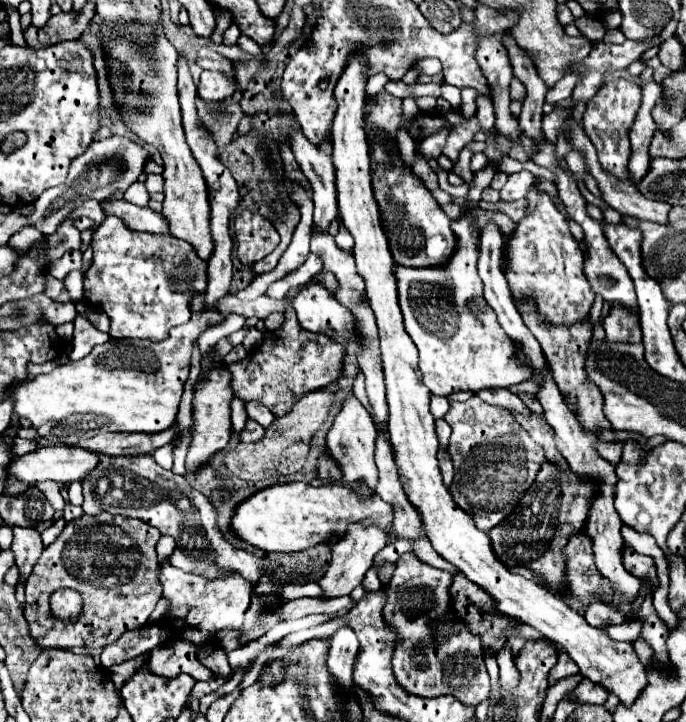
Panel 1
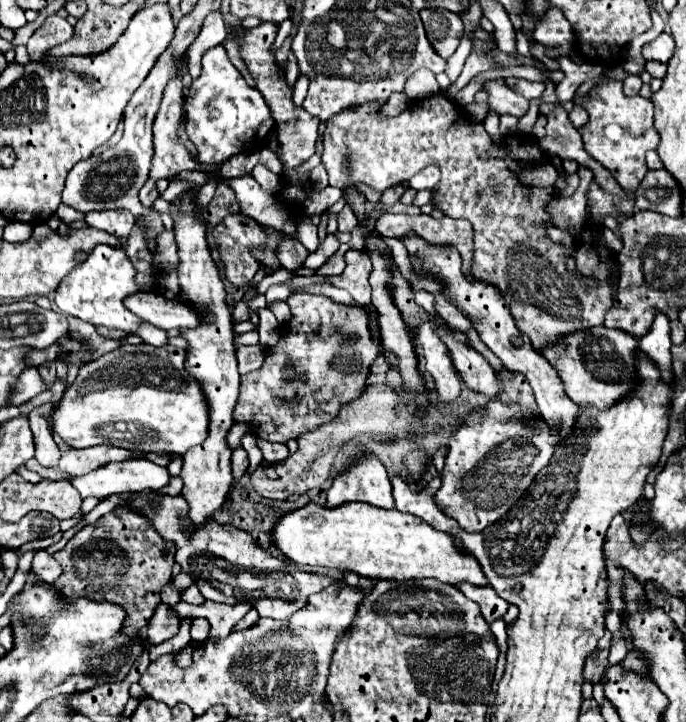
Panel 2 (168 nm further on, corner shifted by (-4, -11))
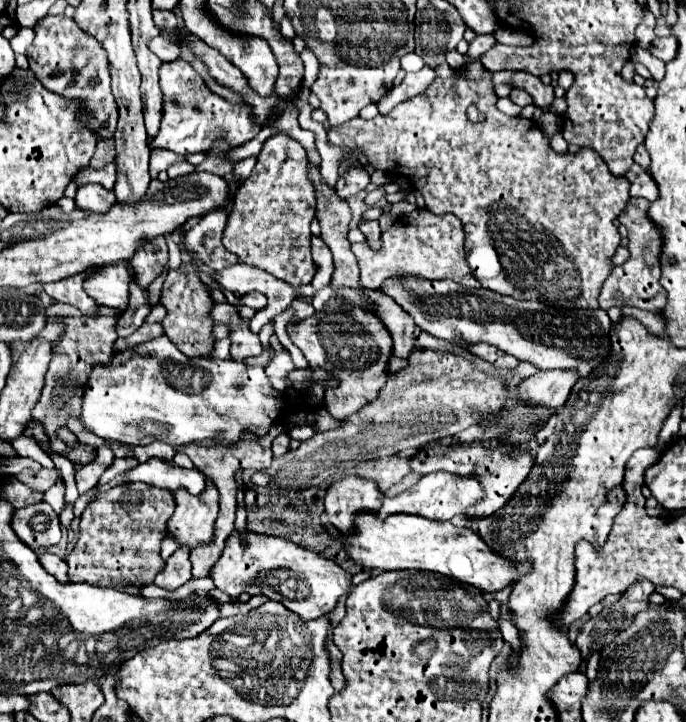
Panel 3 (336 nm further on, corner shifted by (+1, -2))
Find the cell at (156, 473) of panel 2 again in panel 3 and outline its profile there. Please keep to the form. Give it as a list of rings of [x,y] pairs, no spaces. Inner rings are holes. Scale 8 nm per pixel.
[[[151,458],[127,470],[125,484],[129,482],[145,482],[149,486],[157,486],[165,490],[177,490],[179,486],[185,486],[191,494],[199,494],[205,488],[205,478],[197,468],[193,470],[179,468],[175,462],[161,458]]]

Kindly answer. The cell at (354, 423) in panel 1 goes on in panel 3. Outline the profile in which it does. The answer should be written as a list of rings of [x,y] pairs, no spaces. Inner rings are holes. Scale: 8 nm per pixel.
[[[349,476],[327,488],[325,494],[325,518],[327,524],[339,532],[353,530],[353,514],[357,510],[379,510],[381,492],[377,482],[367,478]]]

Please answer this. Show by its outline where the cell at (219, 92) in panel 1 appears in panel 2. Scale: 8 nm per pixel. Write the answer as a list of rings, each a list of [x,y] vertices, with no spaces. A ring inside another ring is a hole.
[[[222,45],[206,51],[202,75],[192,81],[184,97],[184,119],[200,163],[224,163],[236,153],[260,149],[274,129],[274,119],[262,93],[242,79]]]

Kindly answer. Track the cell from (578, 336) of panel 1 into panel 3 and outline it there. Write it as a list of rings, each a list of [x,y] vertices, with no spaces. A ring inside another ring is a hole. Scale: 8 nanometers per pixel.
[[[457,74],[453,78],[435,78],[429,88],[411,98],[411,100],[405,100],[401,104],[397,104],[389,114],[385,116],[377,116],[373,120],[363,120],[363,118],[351,118],[347,122],[343,122],[341,126],[333,126],[327,130],[327,140],[329,144],[333,146],[339,146],[347,152],[345,160],[353,162],[351,154],[355,150],[359,150],[367,162],[375,168],[375,170],[381,170],[381,172],[389,172],[389,164],[393,166],[393,172],[395,174],[403,174],[403,176],[409,176],[411,184],[415,190],[419,190],[425,198],[425,206],[429,212],[433,214],[455,214],[463,226],[465,226],[465,256],[467,256],[467,262],[469,262],[469,268],[471,268],[471,274],[479,280],[479,284],[483,288],[491,288],[495,292],[501,292],[501,294],[509,294],[517,300],[541,300],[545,304],[551,304],[551,306],[557,306],[557,308],[569,308],[569,310],[575,310],[575,308],[591,308],[591,310],[597,310],[597,296],[601,292],[601,286],[605,282],[605,278],[611,274],[613,270],[613,254],[621,242],[621,236],[617,232],[617,226],[615,226],[615,218],[625,210],[627,202],[629,202],[629,182],[625,182],[625,178],[617,178],[609,172],[605,160],[595,152],[595,150],[589,150],[589,148],[583,148],[579,154],[557,154],[551,150],[547,138],[543,136],[543,132],[537,128],[537,124],[533,120],[527,120],[523,116],[505,116],[501,114],[497,108],[495,108],[495,102],[497,102],[497,96],[493,92],[493,82],[491,78],[483,78],[481,82],[471,82],[469,78]],[[469,104],[475,104],[479,108],[479,112],[485,114],[485,120],[483,122],[471,122],[467,118],[467,106]]]

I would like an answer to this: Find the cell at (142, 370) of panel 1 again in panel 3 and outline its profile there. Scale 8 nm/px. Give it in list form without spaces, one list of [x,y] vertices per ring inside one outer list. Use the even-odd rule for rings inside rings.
[[[159,336],[151,342],[143,342],[137,346],[125,348],[121,352],[115,352],[107,364],[93,364],[89,380],[85,384],[81,422],[95,436],[129,444],[129,446],[145,444],[139,440],[155,440],[151,434],[143,430],[143,424],[147,420],[159,422],[165,426],[161,432],[161,440],[171,446],[213,438],[215,432],[223,432],[221,444],[231,444],[239,440],[243,430],[251,430],[259,436],[267,434],[269,426],[283,416],[281,400],[283,400],[283,394],[271,386],[263,368],[249,368],[243,362],[219,360],[219,358],[213,358],[213,360],[187,358],[175,348],[175,344],[167,336]]]

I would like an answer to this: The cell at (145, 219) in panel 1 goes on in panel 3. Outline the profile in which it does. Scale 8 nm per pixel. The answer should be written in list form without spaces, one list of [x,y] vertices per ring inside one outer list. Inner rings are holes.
[[[81,186],[75,196],[77,208],[93,214],[107,214],[115,206],[117,198],[109,190],[101,190],[101,186]]]

